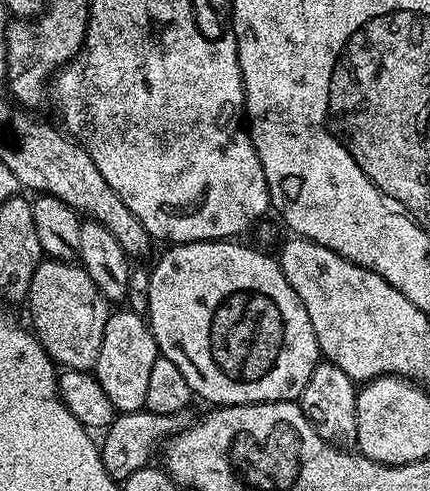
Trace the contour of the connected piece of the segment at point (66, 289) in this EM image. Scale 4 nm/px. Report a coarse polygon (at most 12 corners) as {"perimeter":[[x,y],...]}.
{"perimeter":[[42,258],[31,330],[61,369],[92,372],[111,307],[76,262]]}

